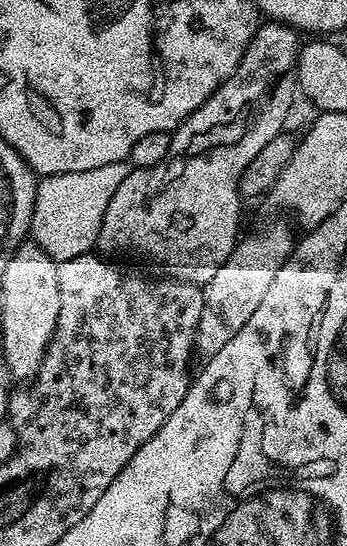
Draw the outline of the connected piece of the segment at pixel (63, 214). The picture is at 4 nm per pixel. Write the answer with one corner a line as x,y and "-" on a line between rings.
128,160
107,163
107,167
91,167
91,171
51,173
37,183
35,211
31,226
32,240
54,261
75,259
90,252
97,244
97,236
105,222
107,203
115,195
115,187
127,179
130,171

